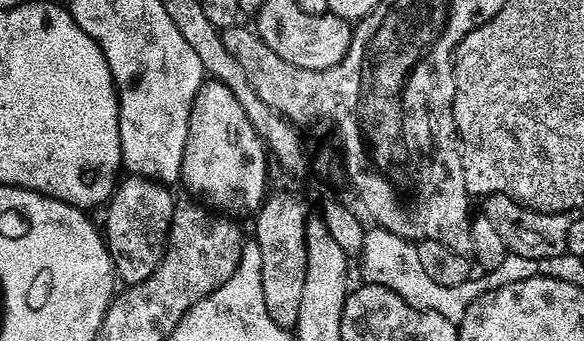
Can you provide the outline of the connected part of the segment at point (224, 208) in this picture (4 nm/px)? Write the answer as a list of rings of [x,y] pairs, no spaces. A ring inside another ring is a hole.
[[[209,81],[202,91],[200,88],[196,92],[189,138],[193,143],[187,141],[180,190],[189,193],[189,179],[193,179],[197,197],[206,199],[204,202],[210,208],[233,217],[259,212],[267,198],[265,186],[271,183],[271,163],[265,160],[267,144],[227,85]],[[197,127],[201,127],[201,131],[197,131]],[[197,139],[201,139],[201,147],[197,147]]]

